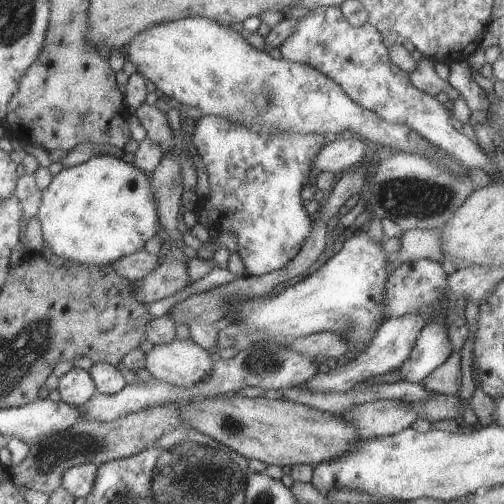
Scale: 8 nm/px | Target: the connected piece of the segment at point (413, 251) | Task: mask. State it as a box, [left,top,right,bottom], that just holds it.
[387,229,447,277]

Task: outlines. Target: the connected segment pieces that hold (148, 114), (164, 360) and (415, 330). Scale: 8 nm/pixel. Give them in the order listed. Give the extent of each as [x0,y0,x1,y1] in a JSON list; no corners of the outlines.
[[134,103,174,153],[145,339,214,387],[304,313,426,392]]

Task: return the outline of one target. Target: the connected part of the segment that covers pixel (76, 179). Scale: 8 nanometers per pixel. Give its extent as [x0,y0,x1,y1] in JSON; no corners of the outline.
[39,152,161,267]

